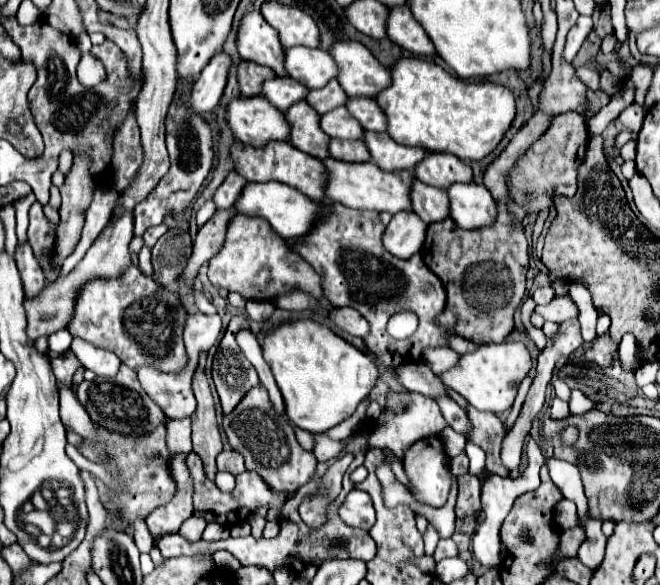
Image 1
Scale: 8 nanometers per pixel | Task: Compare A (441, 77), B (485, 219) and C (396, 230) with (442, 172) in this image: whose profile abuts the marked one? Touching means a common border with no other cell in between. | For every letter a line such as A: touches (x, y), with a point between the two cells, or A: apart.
A: touches (450, 153)
B: touches (458, 182)
C: apart

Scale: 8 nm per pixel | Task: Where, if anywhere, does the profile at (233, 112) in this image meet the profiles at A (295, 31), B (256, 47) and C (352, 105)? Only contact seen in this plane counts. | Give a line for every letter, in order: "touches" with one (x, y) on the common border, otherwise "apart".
A: apart
B: apart
C: apart

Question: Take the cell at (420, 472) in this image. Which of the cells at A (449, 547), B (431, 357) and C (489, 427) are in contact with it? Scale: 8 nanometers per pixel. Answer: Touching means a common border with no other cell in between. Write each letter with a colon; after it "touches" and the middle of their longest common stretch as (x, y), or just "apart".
A: apart
B: apart
C: apart

